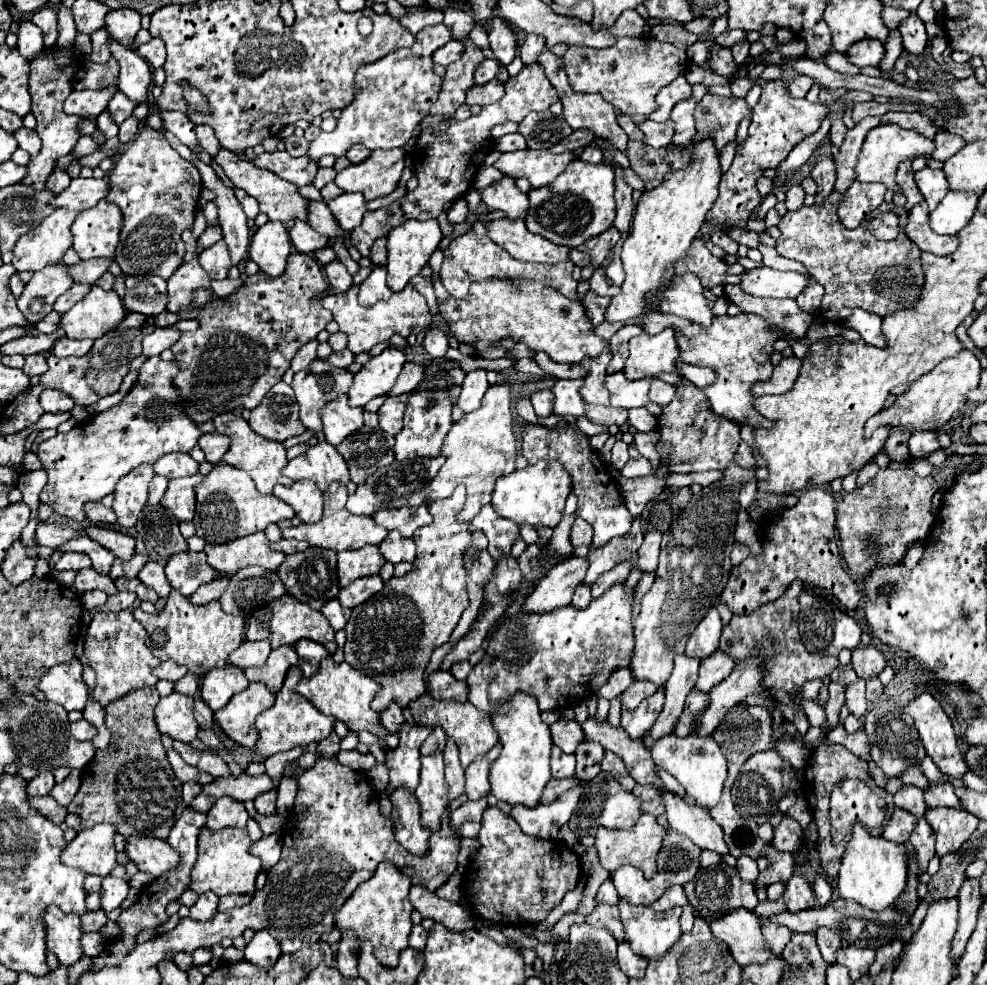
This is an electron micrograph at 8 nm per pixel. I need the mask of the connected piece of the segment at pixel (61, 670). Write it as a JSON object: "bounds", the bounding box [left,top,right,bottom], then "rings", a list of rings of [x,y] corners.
{"bounds":[40,658,88,710],"rings":[[[74,658],[68,663],[58,664],[46,672],[40,680],[40,690],[48,700],[64,706],[64,710],[84,710],[88,702],[88,686],[83,680],[83,666]]]}

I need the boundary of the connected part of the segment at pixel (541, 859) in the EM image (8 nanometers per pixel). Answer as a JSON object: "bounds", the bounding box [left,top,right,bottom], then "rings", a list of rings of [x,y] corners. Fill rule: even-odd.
{"bounds":[466,808,580,924],"rings":[[[486,808],[478,842],[480,848],[466,870],[466,894],[474,912],[494,924],[544,920],[580,880],[580,860],[566,844],[524,834],[516,820],[500,808]]]}

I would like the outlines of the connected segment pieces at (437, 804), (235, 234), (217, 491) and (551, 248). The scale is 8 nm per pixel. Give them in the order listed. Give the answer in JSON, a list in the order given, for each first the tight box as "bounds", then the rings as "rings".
[{"bounds":[416,754,448,832],"rings":[[[442,754],[422,756],[422,770],[420,770],[420,784],[416,788],[416,798],[422,808],[422,822],[432,832],[438,832],[442,816],[448,810],[448,784],[444,780]]]},{"bounds":[192,158,250,264],"rings":[[[194,158],[192,164],[198,168],[204,188],[214,192],[212,202],[218,208],[218,220],[220,220],[224,240],[230,248],[232,264],[238,264],[246,256],[246,248],[250,244],[250,230],[248,230],[248,224],[246,224],[246,214],[244,214],[240,202],[236,200],[234,190],[222,184],[222,180],[212,170],[212,166],[204,164],[198,158]]]},{"bounds":[196,462,294,544],"rings":[[[218,462],[206,480],[196,486],[196,536],[204,538],[208,544],[226,544],[240,536],[266,530],[268,524],[284,518],[294,518],[294,510],[272,494],[260,494],[252,478],[236,466]]]},{"bounds":[488,220,570,262],"rings":[[[494,220],[488,222],[490,238],[524,262],[564,262],[570,258],[570,248],[558,246],[538,234],[526,230],[524,220]]]}]

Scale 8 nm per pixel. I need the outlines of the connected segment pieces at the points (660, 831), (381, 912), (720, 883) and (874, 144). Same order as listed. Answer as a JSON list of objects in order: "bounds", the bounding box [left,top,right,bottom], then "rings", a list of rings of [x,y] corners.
[{"bounds":[596,814,666,878],"rings":[[[642,814],[638,824],[634,824],[628,830],[608,830],[600,826],[596,832],[596,848],[598,848],[600,864],[608,872],[614,872],[614,868],[622,864],[634,864],[638,870],[644,872],[646,878],[652,878],[656,872],[656,856],[662,848],[664,836],[666,836],[666,828],[660,826],[652,814]]]},{"bounds":[336,862,412,968],"rings":[[[382,862],[378,864],[378,870],[374,876],[366,882],[362,882],[350,900],[338,910],[336,926],[340,930],[354,930],[360,940],[372,940],[374,946],[374,956],[382,960],[388,968],[394,968],[398,964],[398,954],[408,948],[408,936],[410,936],[410,914],[412,914],[412,904],[408,902],[408,888],[410,888],[410,878],[402,874],[402,870],[396,864]]]},{"bounds":[684,862,758,920],"rings":[[[720,862],[716,866],[708,866],[708,868],[700,868],[694,876],[694,880],[690,880],[686,886],[684,886],[684,892],[688,896],[688,902],[692,904],[692,908],[706,920],[718,920],[718,918],[724,918],[728,916],[732,910],[736,908],[748,908],[748,910],[754,910],[756,904],[758,904],[758,898],[756,898],[756,892],[754,892],[754,884],[750,882],[744,882],[740,876],[738,876],[738,870],[728,866],[726,862]]]},{"bounds":[856,124,934,192],"rings":[[[884,124],[884,126],[876,126],[872,128],[868,134],[866,134],[866,140],[862,144],[862,152],[858,156],[858,162],[856,162],[856,178],[860,182],[882,182],[888,190],[892,192],[898,192],[898,184],[896,184],[896,166],[898,162],[902,160],[910,160],[910,158],[916,158],[922,154],[922,150],[934,150],[934,142],[916,134],[916,132],[910,132],[910,130],[904,130],[896,124]]]}]

